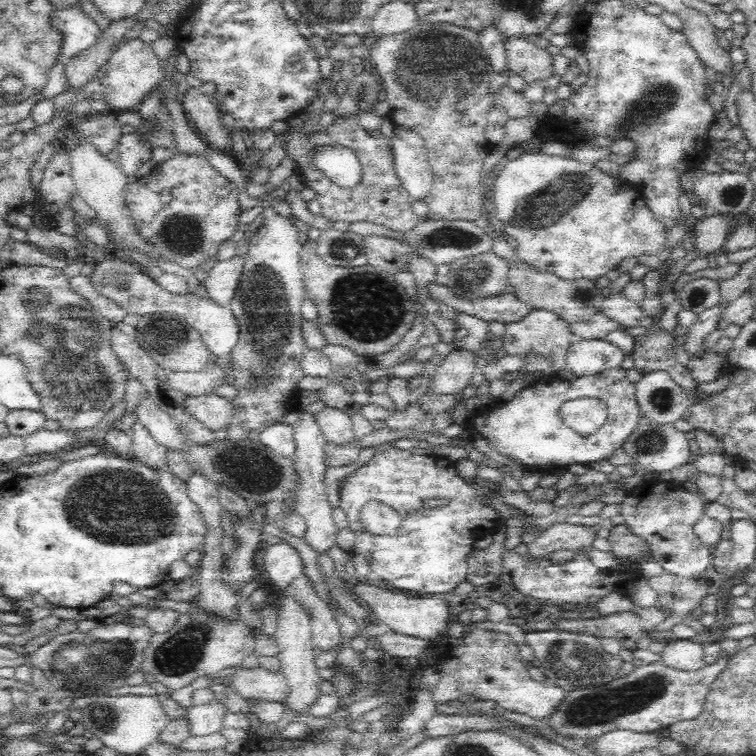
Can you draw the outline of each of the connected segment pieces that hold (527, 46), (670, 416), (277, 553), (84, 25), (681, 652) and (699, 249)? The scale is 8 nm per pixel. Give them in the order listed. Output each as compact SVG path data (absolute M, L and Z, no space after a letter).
M513 39L505 42L507 68L518 75L527 87L553 76L553 56L546 49L537 48L532 40Z
M655 370L634 382L635 399L642 417L657 425L672 425L684 418L692 397L668 371Z
M283 543L268 546L262 552L262 568L264 568L266 580L278 592L285 592L292 582L303 576L299 553Z
M55 10L53 24L65 32L65 42L59 54L62 65L88 53L101 42L103 32L84 12Z
M674 638L668 641L664 648L661 654L662 662L680 670L700 670L707 665L704 647L702 642L696 640Z
M712 212L698 219L694 226L696 258L719 251L720 248L724 246L724 242L727 238L726 233L730 226L736 226L736 224L734 224L734 218L724 218Z

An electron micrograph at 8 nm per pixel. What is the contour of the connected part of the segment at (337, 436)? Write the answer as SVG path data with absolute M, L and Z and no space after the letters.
M325 405L316 415L326 441L347 441L353 434L351 413L340 407Z

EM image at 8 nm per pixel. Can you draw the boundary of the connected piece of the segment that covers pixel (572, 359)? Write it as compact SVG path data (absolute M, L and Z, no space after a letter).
M573 339L564 355L565 367L577 377L587 377L603 370L620 368L624 351L604 339Z

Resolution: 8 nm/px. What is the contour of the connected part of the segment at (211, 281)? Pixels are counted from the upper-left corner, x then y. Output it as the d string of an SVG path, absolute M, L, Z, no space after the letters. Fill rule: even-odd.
M239 255L225 261L218 260L207 272L205 286L208 294L206 297L220 305L230 306L244 270L244 262L246 257Z

